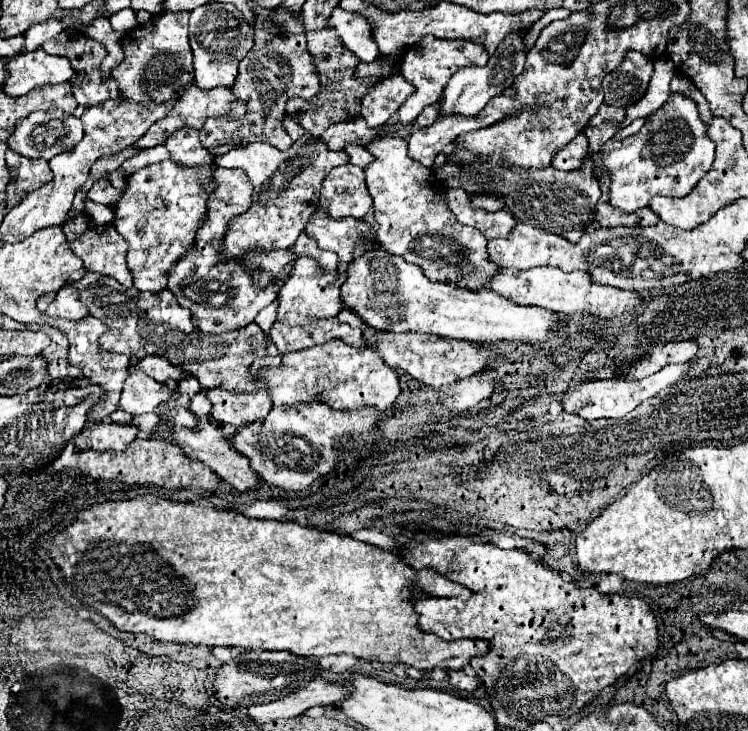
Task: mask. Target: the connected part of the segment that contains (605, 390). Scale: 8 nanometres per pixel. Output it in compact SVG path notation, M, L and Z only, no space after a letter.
M690 362L679 363L679 365L667 365L661 371L639 379L639 381L591 381L591 383L583 383L573 391L567 391L561 395L561 405L567 413L575 413L583 419L599 419L599 417L611 417L611 419L619 419L623 415L627 415L629 411L633 411L641 401L661 393L667 387L673 387L681 377L685 377L691 371Z

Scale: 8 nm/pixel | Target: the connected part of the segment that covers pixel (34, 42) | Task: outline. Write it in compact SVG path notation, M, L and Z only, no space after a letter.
M49 19L49 21L41 21L33 27L29 27L23 37L25 37L25 51L35 51L39 49L47 39L57 37L61 31L65 29L65 25L57 19Z

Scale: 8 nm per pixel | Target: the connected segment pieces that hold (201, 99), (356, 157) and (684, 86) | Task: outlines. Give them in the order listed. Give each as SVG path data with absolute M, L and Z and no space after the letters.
M193 83L193 85L189 85L189 87L181 93L181 97L177 99L177 105L175 105L161 121L153 123L151 129L135 143L135 147L149 149L149 147L161 145L173 131L177 131L177 129L181 129L181 127L185 127L185 125L199 129L199 127L205 123L207 117L219 117L219 115L229 115L229 117L233 117L233 119L239 119L239 117L245 115L245 105L239 103L239 101L229 93L229 89L221 89L221 87L217 87L217 89L197 89L197 85Z
M347 145L345 151L349 153L349 157L351 157L349 161L351 161L353 165L359 165L359 167L365 169L369 163L373 163L373 155L369 155L367 149L361 147L361 145Z
M675 75L675 77L671 79L671 91L673 91L673 93L683 93L683 95L691 97L691 99L697 103L697 107L699 107L699 115L701 115L703 123L709 125L709 121L711 121L711 117L713 117L711 111L709 111L709 105L707 105L707 101L705 101L705 97L699 93L699 89L693 85L693 81L689 81L689 77Z

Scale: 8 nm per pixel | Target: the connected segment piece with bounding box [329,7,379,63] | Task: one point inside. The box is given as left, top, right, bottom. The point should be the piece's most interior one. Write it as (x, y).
(353, 31)

